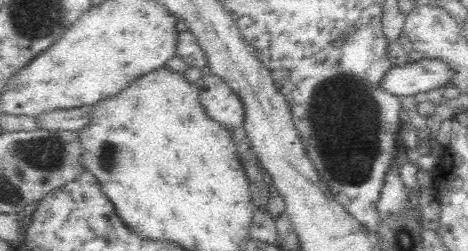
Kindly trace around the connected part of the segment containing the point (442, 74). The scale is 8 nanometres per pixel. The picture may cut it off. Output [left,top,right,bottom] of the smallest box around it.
[380,59,452,97]

